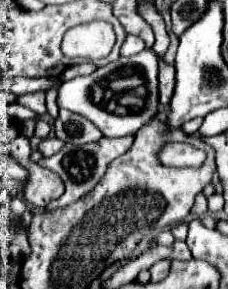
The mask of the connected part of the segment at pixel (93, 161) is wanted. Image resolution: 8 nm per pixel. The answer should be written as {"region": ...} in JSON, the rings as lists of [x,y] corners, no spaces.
{"region":[[[128,134],[128,136],[120,136],[120,138],[108,138],[108,136],[102,136],[98,142],[90,142],[90,144],[84,144],[84,146],[74,146],[74,144],[66,144],[60,152],[56,152],[54,156],[50,158],[42,158],[38,164],[56,172],[62,180],[64,180],[64,194],[56,200],[52,200],[52,204],[46,206],[46,210],[54,210],[54,208],[62,208],[62,206],[68,206],[76,200],[80,200],[82,196],[86,196],[94,186],[96,182],[104,176],[108,164],[122,156],[134,142],[134,134]]]}

